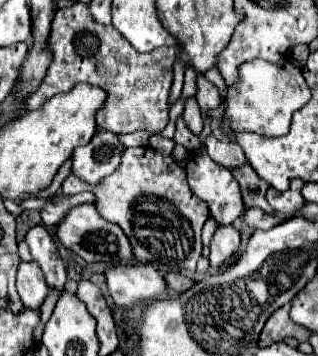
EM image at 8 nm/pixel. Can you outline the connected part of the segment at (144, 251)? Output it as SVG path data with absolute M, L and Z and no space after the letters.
M129 147L119 169L101 179L97 185L89 185L69 173L63 181L63 193L75 195L81 191L91 191L95 195L99 215L123 229L137 261L195 271L203 249L201 227L209 217L209 209L205 201L193 195L187 185L185 169L175 163L171 155L165 155L153 147Z

